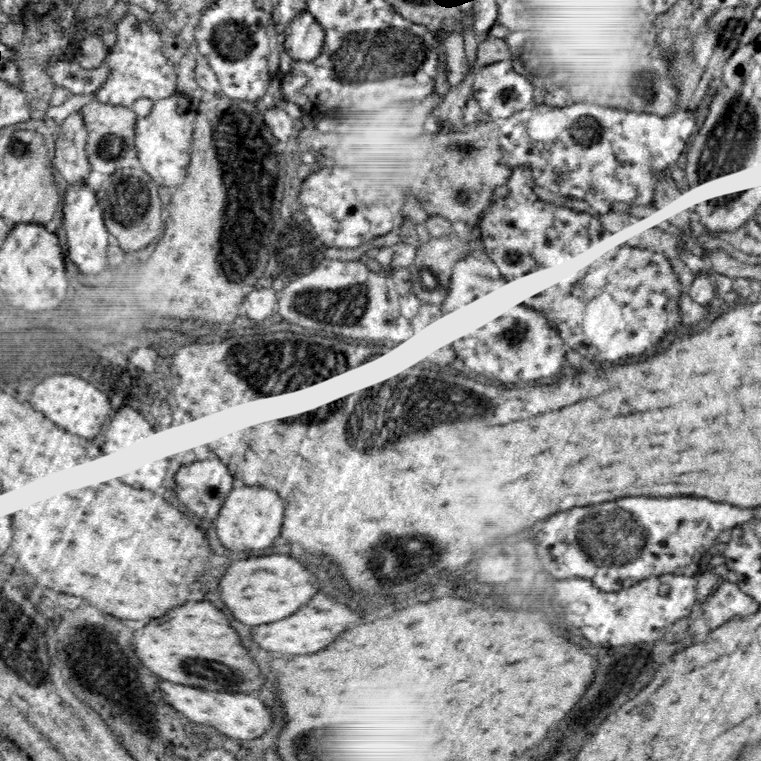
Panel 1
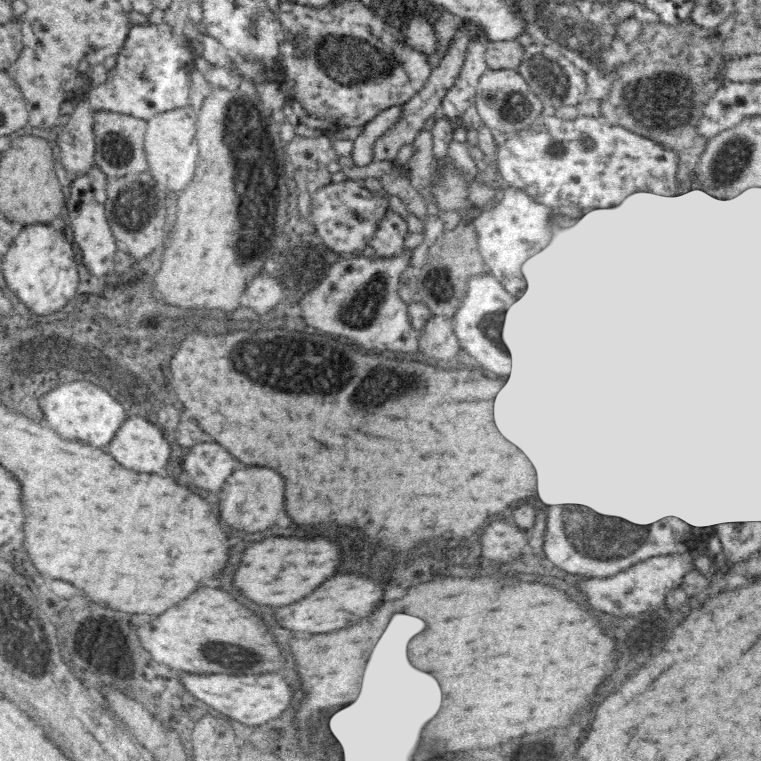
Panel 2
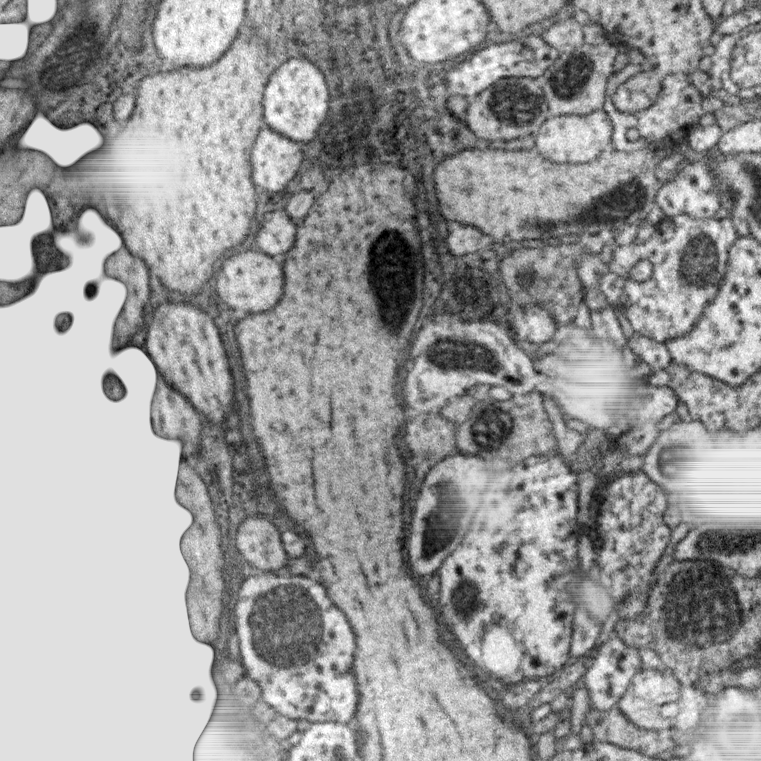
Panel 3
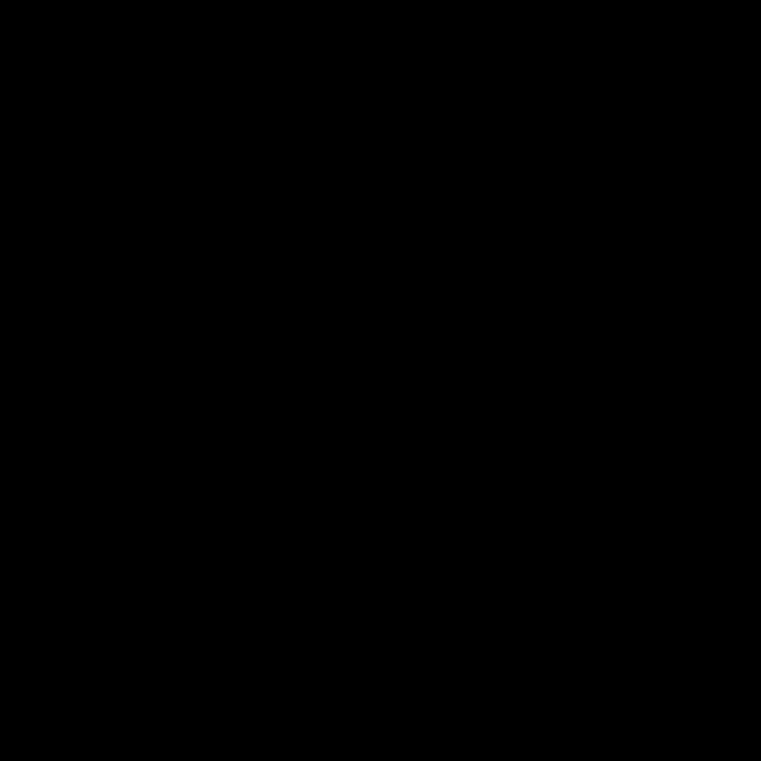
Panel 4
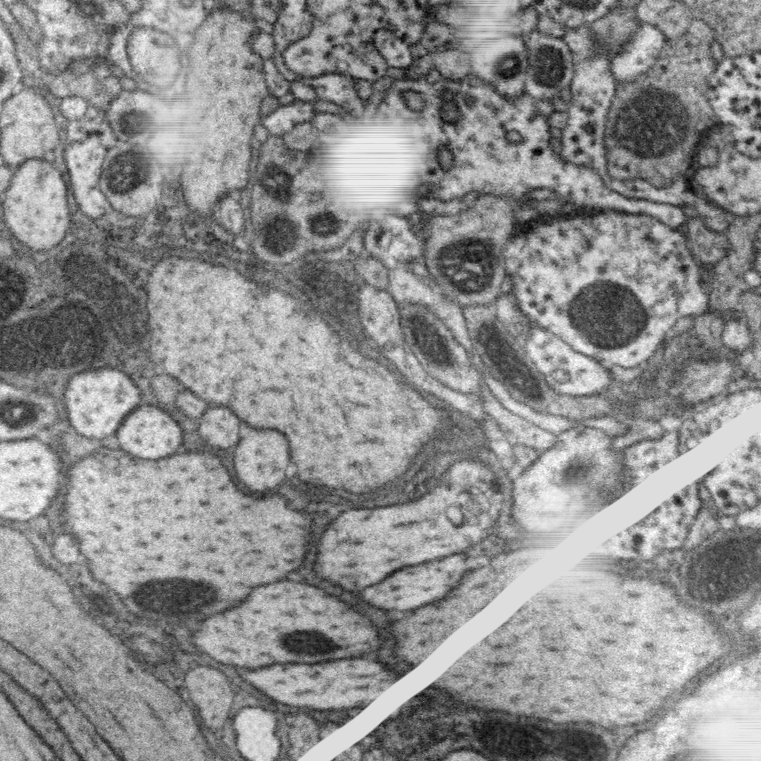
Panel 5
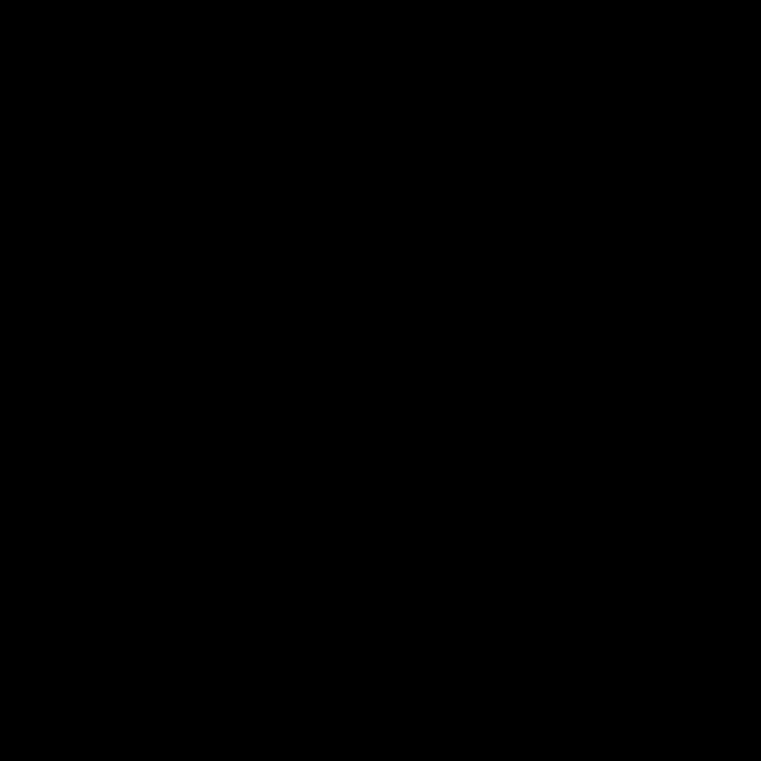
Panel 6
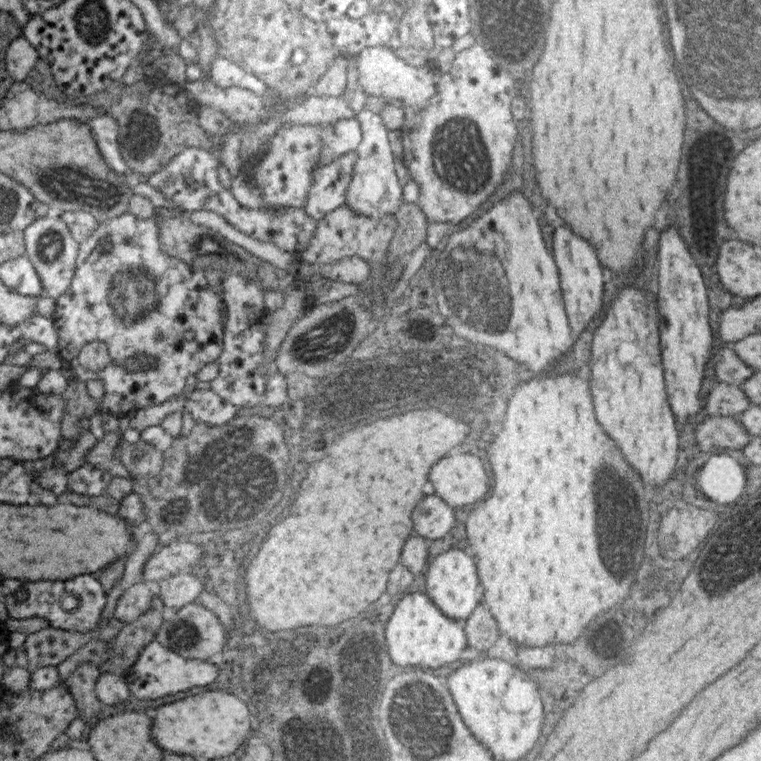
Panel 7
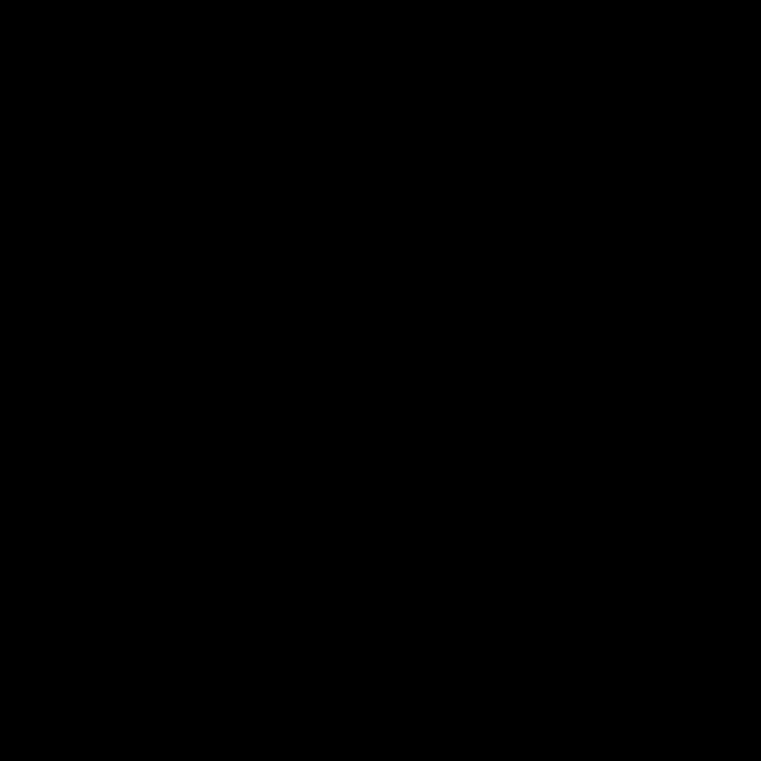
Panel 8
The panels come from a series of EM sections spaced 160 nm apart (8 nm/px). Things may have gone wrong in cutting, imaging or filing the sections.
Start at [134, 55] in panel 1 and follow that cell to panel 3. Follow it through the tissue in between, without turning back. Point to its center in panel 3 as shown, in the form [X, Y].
[678, 107]

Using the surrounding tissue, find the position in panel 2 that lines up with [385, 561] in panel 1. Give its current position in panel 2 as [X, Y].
[379, 548]

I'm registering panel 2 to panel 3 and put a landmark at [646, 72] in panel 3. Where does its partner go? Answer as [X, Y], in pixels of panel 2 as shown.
[127, 62]

